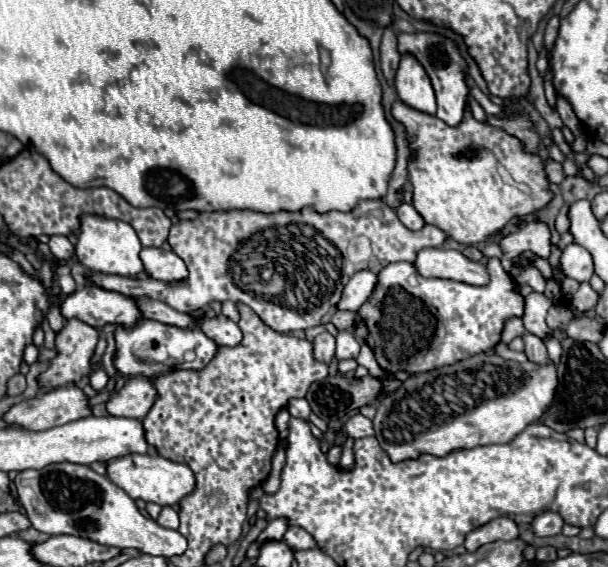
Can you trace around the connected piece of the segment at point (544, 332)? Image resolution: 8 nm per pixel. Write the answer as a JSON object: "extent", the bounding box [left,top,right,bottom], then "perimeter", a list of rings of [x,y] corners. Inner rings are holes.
{"extent":[523,292,559,340],"perimeter":[[[531,292],[529,296],[525,296],[525,314],[523,314],[525,330],[541,340],[547,340],[549,336],[559,336],[545,322],[545,316],[547,316],[547,310],[551,308],[551,304],[553,302],[539,292]]]}

